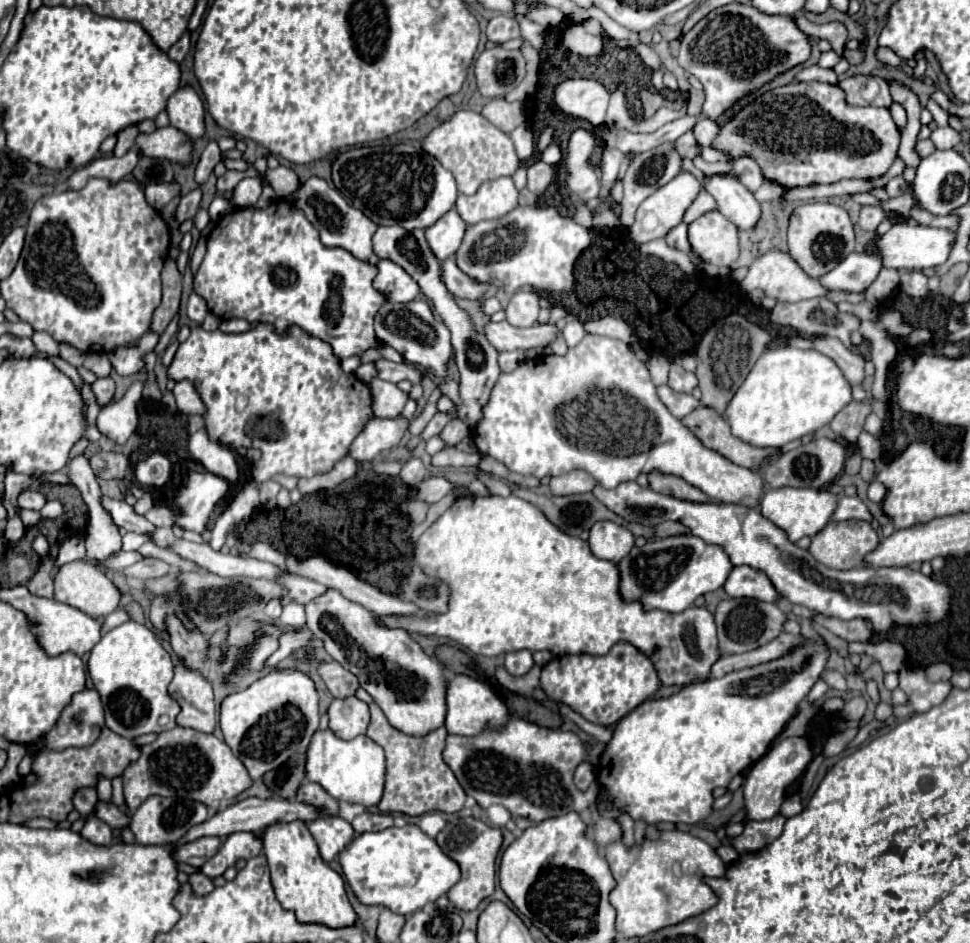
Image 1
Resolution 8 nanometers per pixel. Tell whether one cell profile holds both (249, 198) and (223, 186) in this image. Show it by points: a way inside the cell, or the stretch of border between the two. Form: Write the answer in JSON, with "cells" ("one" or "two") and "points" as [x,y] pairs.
{"cells":"two","points":[[229,197],[230,193],[232,193],[232,191],[235,189],[235,186],[237,186],[237,184],[241,182],[243,178],[258,177]]}

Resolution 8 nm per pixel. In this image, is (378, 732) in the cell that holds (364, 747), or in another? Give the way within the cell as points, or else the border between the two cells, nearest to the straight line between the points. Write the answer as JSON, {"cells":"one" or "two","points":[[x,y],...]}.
{"cells":"two","points":[[366,735],[383,748],[386,756],[384,794],[376,809]]}

